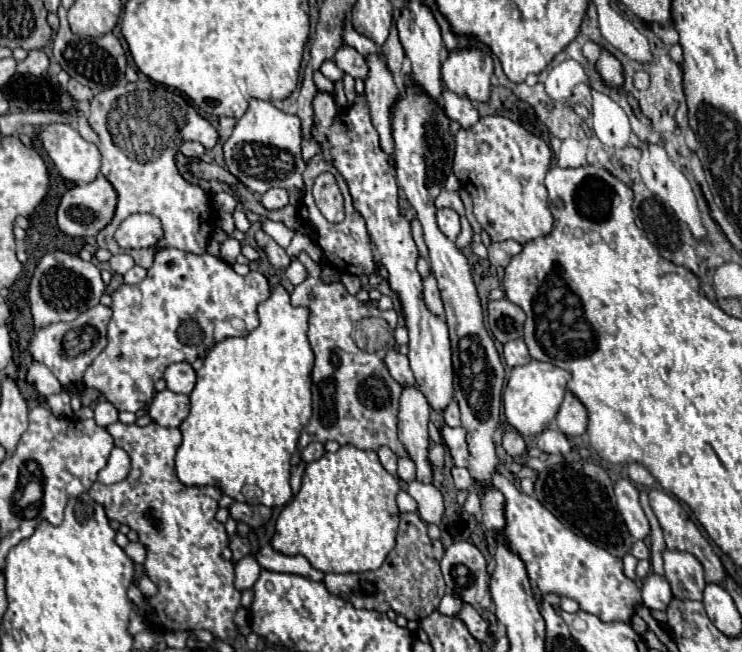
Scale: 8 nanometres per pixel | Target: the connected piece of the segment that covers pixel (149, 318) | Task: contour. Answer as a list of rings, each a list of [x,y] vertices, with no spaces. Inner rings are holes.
[[[166,248],[156,254],[152,268],[148,270],[146,278],[134,286],[120,286],[112,294],[112,320],[108,324],[108,346],[100,356],[88,366],[84,372],[84,384],[88,388],[96,388],[108,402],[112,402],[120,412],[138,412],[146,408],[154,396],[154,382],[162,378],[164,370],[174,362],[194,362],[202,358],[210,344],[220,342],[224,338],[236,336],[236,330],[230,326],[230,320],[242,318],[246,320],[248,332],[258,326],[258,304],[270,296],[268,278],[260,272],[250,272],[246,278],[238,276],[232,266],[228,266],[222,258],[210,254],[190,254],[180,252],[176,248]]]

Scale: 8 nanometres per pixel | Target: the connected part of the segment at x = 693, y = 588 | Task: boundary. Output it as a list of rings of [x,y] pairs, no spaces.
[[[664,550],[664,572],[672,586],[672,594],[688,600],[702,600],[702,592],[706,586],[704,568],[698,558],[690,552],[680,550]]]

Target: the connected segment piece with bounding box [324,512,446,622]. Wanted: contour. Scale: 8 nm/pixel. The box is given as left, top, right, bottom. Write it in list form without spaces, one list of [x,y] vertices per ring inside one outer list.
[[[416,512],[400,514],[398,542],[394,550],[386,556],[384,564],[376,572],[360,572],[360,574],[326,574],[324,586],[342,600],[348,600],[354,608],[388,612],[390,608],[404,616],[406,620],[422,620],[422,602],[424,616],[432,614],[446,594],[446,584],[440,572],[440,560],[444,556],[444,546],[440,540],[432,540],[428,536],[426,522],[420,520]]]

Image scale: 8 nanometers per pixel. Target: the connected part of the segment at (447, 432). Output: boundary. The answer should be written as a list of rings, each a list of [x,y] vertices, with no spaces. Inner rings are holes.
[[[444,426],[444,442],[450,450],[454,464],[468,466],[468,444],[466,444],[466,430],[464,428],[448,428]]]

